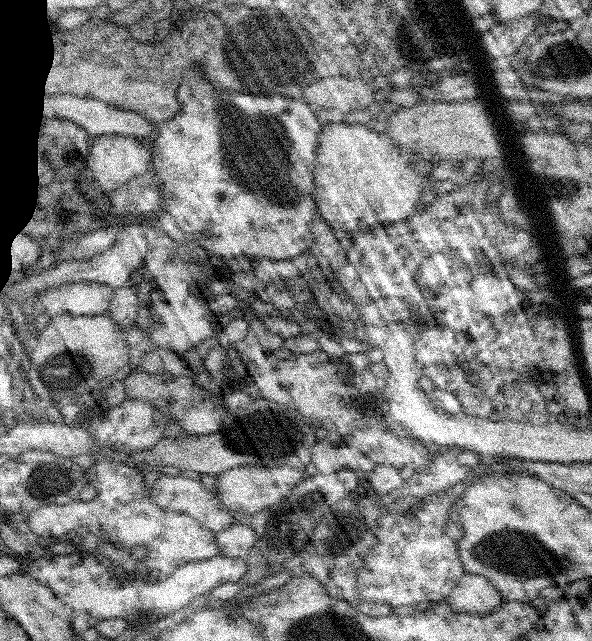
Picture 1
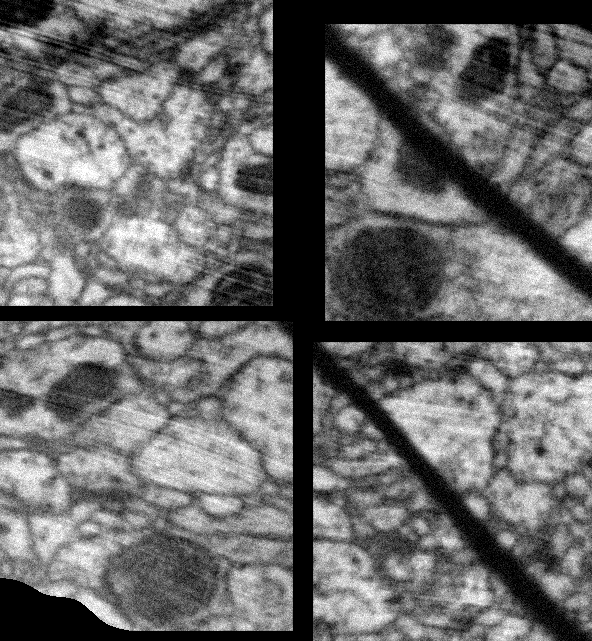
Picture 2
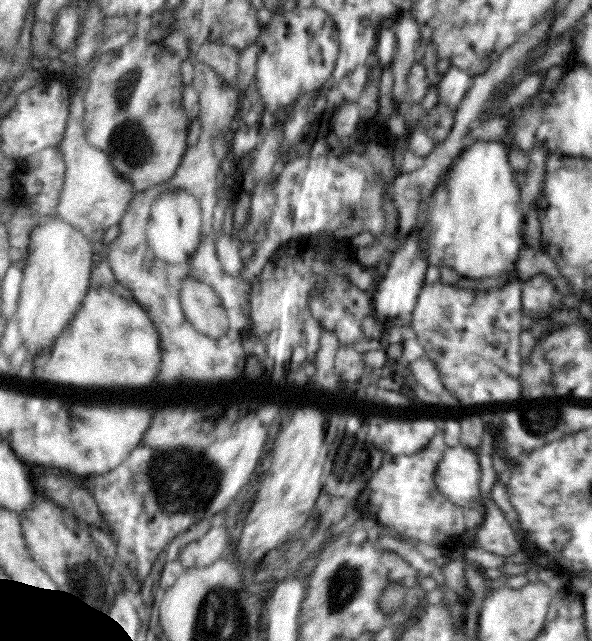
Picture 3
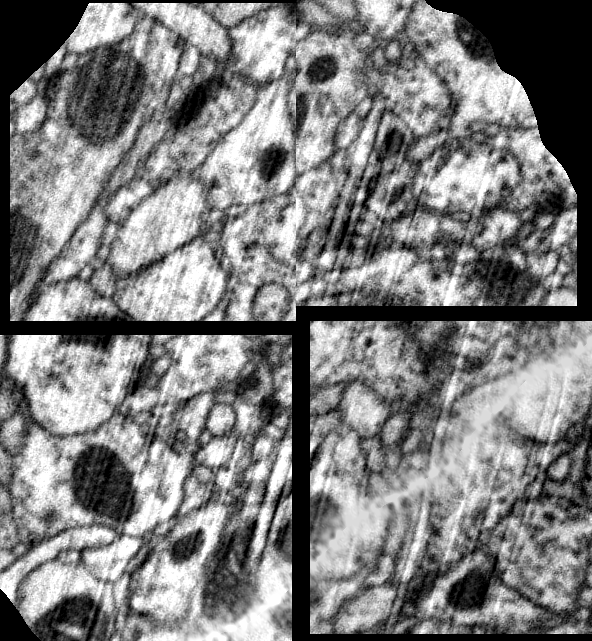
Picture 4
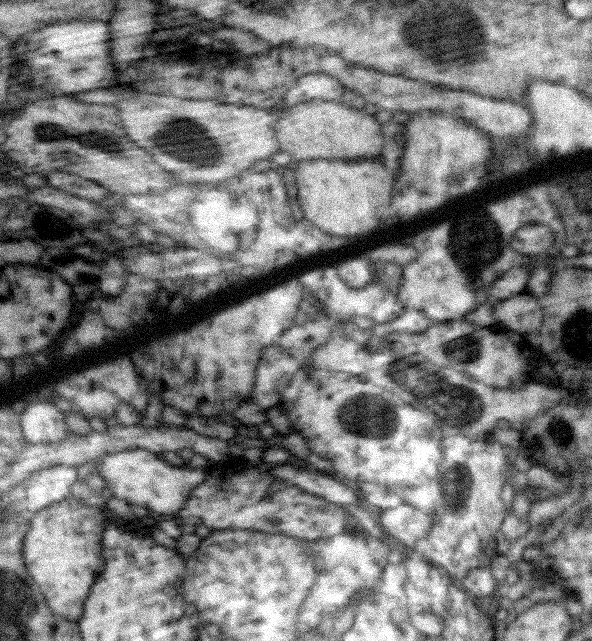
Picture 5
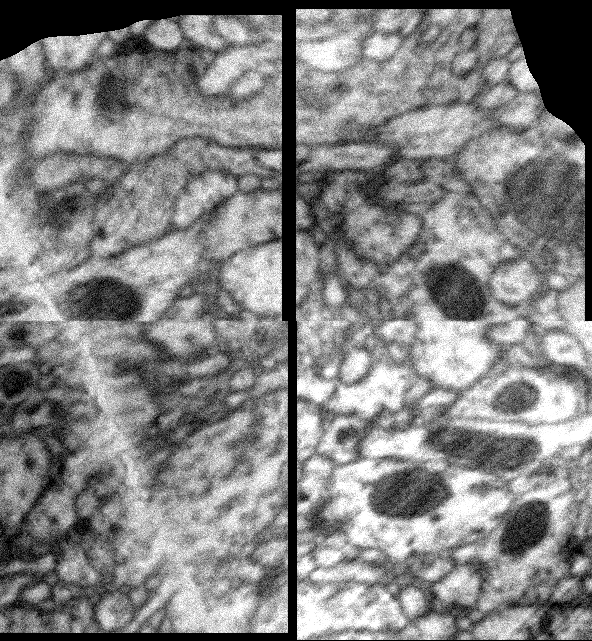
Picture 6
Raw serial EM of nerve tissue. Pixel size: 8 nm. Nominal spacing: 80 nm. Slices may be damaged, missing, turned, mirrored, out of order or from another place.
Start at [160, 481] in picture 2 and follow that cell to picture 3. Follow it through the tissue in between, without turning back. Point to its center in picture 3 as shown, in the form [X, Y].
[58, 266]

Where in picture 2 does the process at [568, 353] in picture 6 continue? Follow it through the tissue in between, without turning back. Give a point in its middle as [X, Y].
[542, 41]

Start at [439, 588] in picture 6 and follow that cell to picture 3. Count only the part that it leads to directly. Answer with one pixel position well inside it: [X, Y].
[458, 482]

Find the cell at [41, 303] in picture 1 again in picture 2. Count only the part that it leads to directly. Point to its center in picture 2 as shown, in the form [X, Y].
[561, 74]

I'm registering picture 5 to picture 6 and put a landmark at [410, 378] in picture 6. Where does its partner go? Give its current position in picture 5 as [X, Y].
[396, 301]

